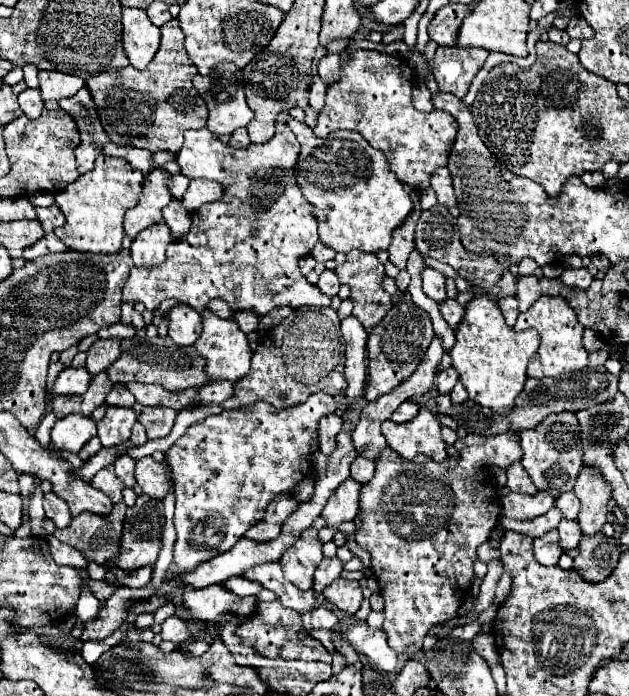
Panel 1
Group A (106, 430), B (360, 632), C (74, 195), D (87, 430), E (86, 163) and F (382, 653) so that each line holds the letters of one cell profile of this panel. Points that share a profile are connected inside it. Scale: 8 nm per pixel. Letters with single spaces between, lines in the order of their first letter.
A
B F
C
D
E

